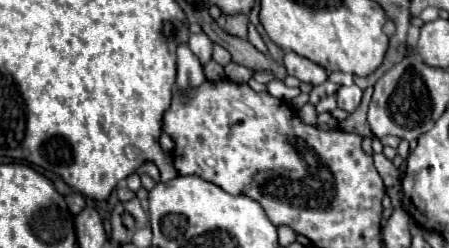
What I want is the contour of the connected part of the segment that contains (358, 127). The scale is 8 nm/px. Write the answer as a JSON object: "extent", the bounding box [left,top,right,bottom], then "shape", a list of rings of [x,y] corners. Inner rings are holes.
{"extent":[347,88,373,138],"shape":[[[367,88],[363,92],[363,100],[359,104],[359,110],[355,110],[355,114],[351,114],[347,118],[347,130],[353,132],[353,134],[359,134],[359,136],[367,136],[367,138],[373,138],[369,126],[367,126],[367,106],[369,106],[369,100],[371,100],[371,88]]]}

